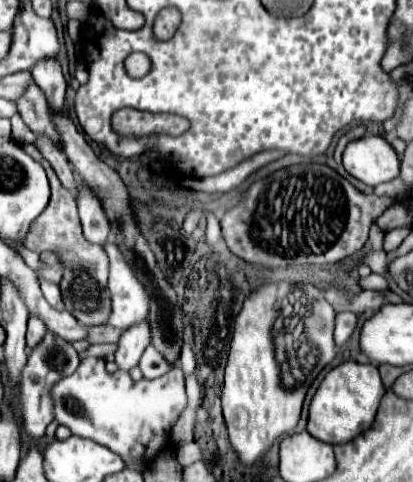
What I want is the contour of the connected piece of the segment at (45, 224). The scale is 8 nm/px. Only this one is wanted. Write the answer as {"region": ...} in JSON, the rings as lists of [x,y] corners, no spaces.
{"region":[[[23,145],[23,149],[43,165],[43,169],[47,171],[49,183],[51,183],[51,199],[49,199],[49,207],[45,207],[45,211],[37,217],[37,223],[33,223],[33,227],[27,233],[25,239],[25,247],[35,251],[35,253],[43,253],[43,251],[55,251],[59,253],[59,257],[65,263],[65,273],[61,279],[61,293],[63,293],[63,303],[65,309],[83,325],[93,327],[93,325],[103,325],[105,319],[109,319],[109,311],[111,311],[111,295],[107,289],[107,275],[109,275],[109,257],[105,255],[105,249],[101,245],[89,243],[83,233],[81,233],[81,223],[79,223],[79,215],[77,215],[77,205],[75,205],[75,197],[69,189],[65,189],[61,185],[61,181],[57,179],[53,167],[43,159],[41,151],[35,145]]]}

